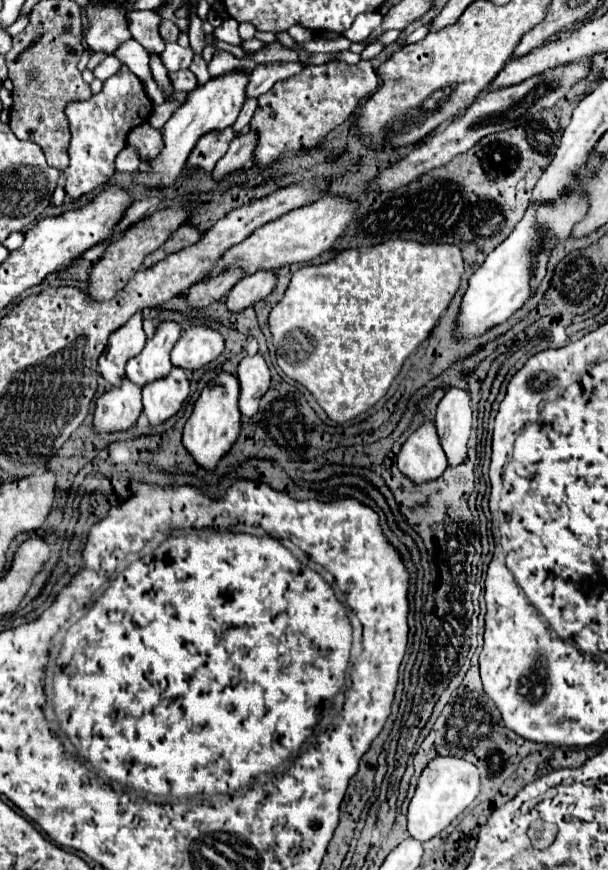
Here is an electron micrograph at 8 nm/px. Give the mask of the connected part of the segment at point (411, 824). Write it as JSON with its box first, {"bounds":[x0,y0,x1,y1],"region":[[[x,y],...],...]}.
{"bounds":[408,756,480,842],"region":[[[456,756],[434,758],[418,780],[416,794],[408,806],[408,832],[414,840],[426,842],[440,834],[458,814],[462,814],[480,792],[480,776],[476,766]]]}

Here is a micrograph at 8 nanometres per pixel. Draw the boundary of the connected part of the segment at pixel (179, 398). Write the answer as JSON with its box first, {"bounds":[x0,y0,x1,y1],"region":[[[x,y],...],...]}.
{"bounds":[142,368,190,426],"region":[[[172,368],[172,372],[164,380],[154,380],[142,388],[142,404],[144,414],[150,426],[160,426],[178,410],[190,392],[188,378],[184,370]]]}

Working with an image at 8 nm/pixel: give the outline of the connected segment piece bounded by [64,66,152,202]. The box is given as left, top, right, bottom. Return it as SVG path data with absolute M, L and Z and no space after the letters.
M122 66L118 74L104 82L100 94L94 94L90 100L72 102L66 108L66 116L70 120L72 142L68 148L70 166L64 170L66 196L76 202L78 198L94 192L104 186L114 174L114 158L126 146L126 136L132 128L144 124L152 112L152 102L148 100L142 82Z

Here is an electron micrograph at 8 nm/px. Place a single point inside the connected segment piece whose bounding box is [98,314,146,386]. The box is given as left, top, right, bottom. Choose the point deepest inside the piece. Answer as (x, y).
(128, 341)

